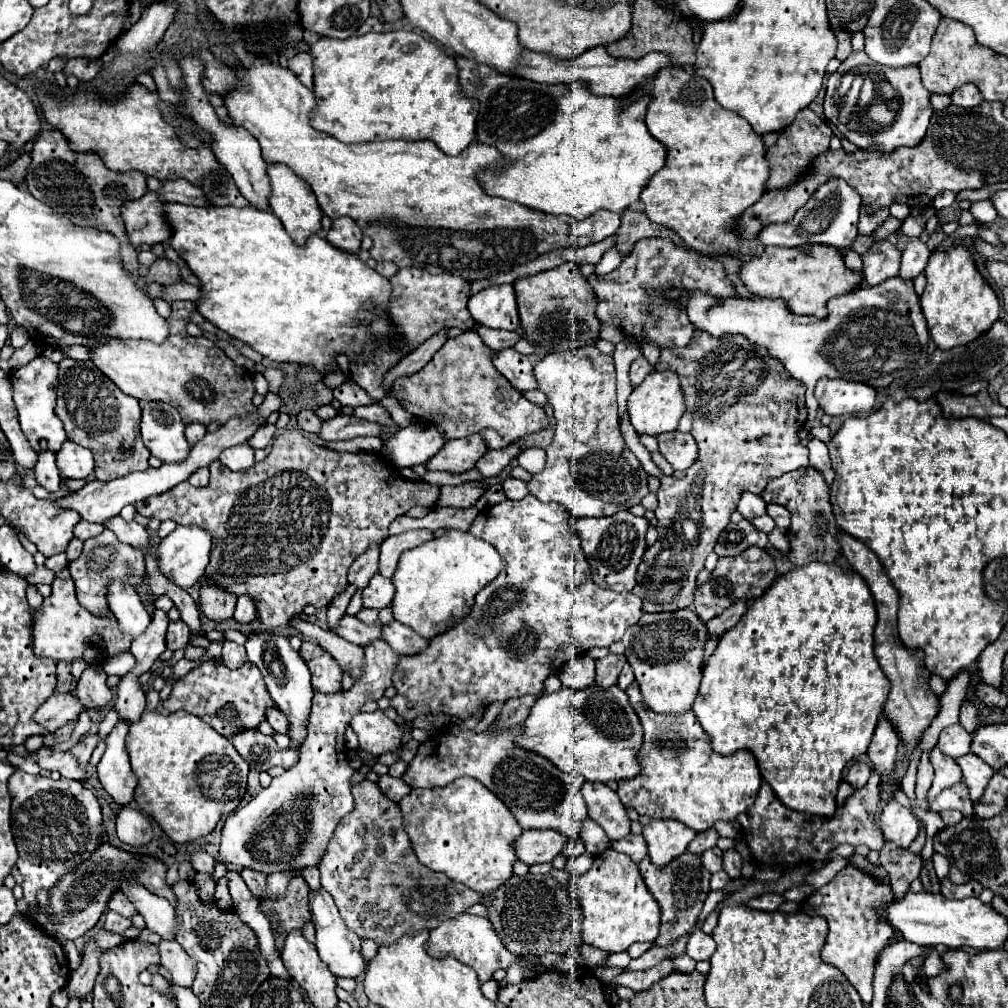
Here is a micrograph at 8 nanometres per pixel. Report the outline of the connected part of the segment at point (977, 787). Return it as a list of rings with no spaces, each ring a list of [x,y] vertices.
[[[968,752],[966,756],[956,758],[954,762],[960,766],[960,770],[964,774],[964,780],[968,784],[972,802],[978,802],[982,798],[982,792],[984,792],[986,784],[994,776],[994,770],[984,760],[978,760],[978,756],[974,756],[972,752]]]

